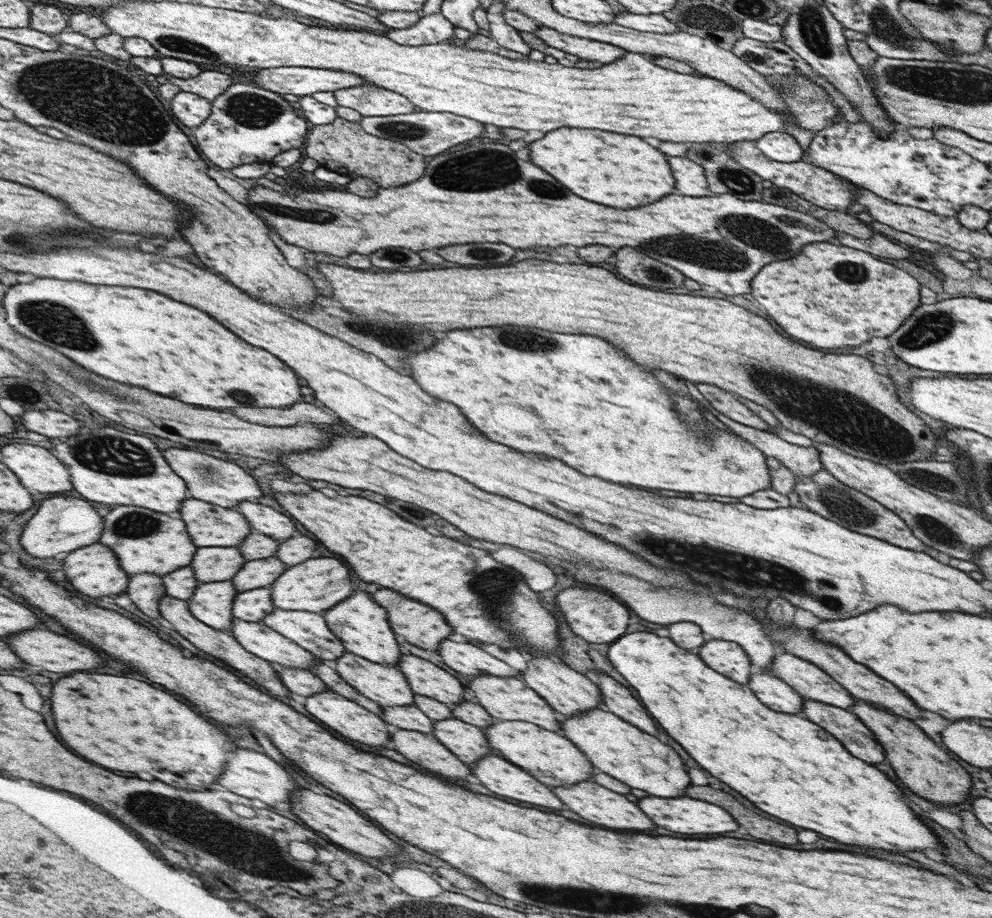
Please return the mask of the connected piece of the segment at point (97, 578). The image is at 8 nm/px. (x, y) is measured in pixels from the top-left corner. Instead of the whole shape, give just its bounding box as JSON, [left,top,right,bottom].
[64,544,128,598]

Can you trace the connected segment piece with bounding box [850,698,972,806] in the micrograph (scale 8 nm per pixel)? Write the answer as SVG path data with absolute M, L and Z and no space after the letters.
M854 698L850 710L875 734L898 778L918 796L950 806L961 804L968 796L972 786L970 774L946 752L942 752L926 734L922 734L914 722L862 699Z

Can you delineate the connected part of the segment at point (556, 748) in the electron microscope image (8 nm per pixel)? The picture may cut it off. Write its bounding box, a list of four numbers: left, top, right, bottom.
[484,721,592,786]

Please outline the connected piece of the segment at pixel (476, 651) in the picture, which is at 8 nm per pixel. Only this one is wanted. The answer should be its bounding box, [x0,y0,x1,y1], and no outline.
[437,639,521,679]

